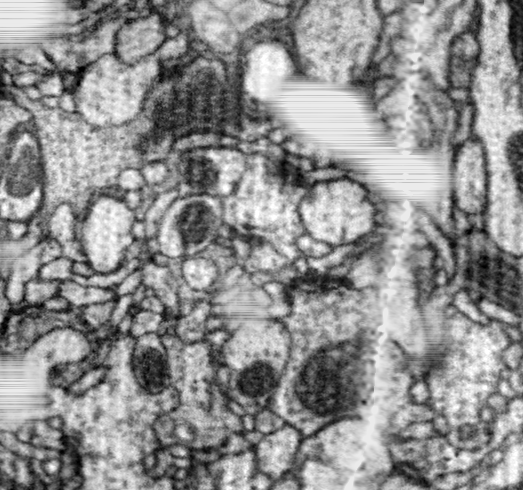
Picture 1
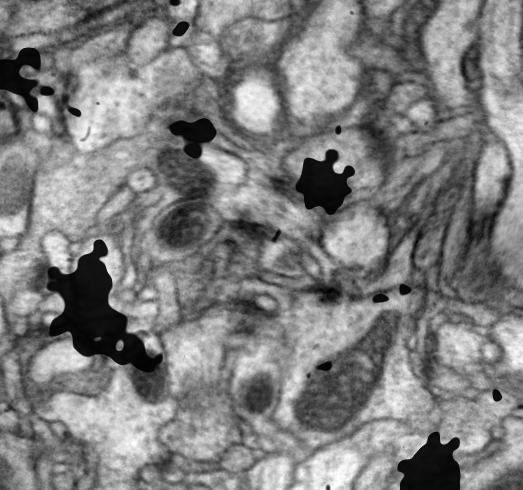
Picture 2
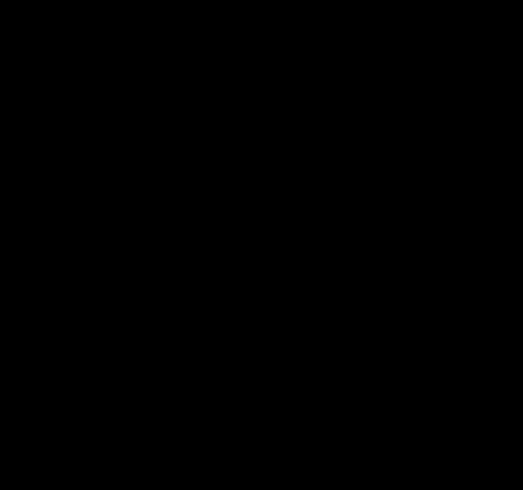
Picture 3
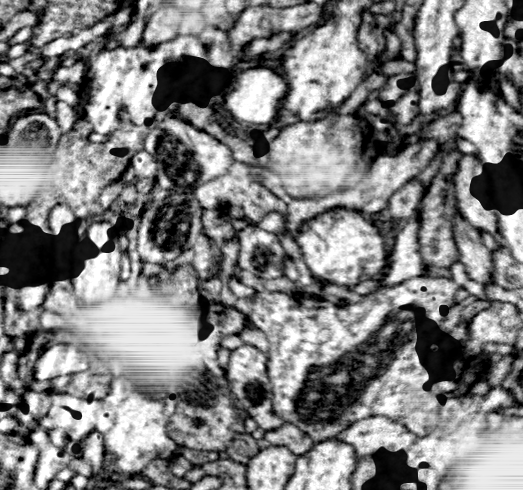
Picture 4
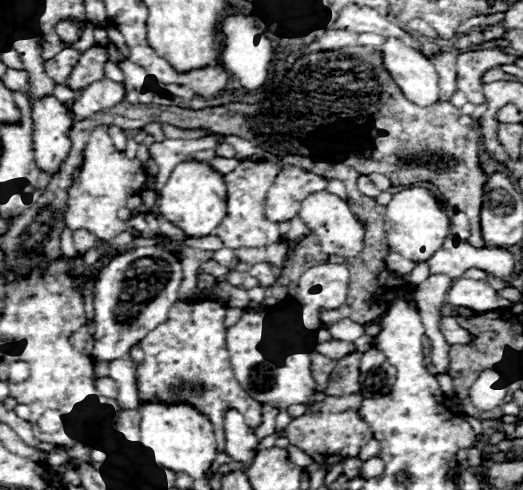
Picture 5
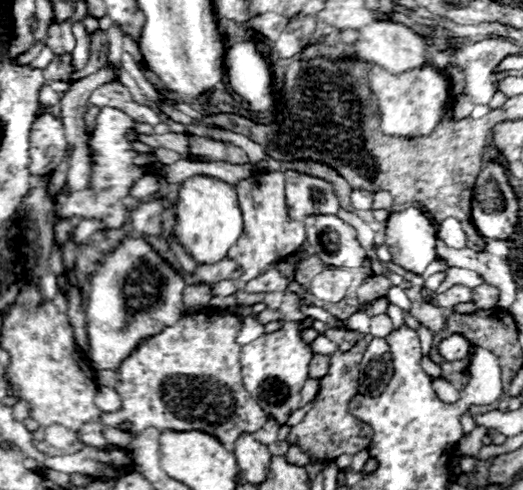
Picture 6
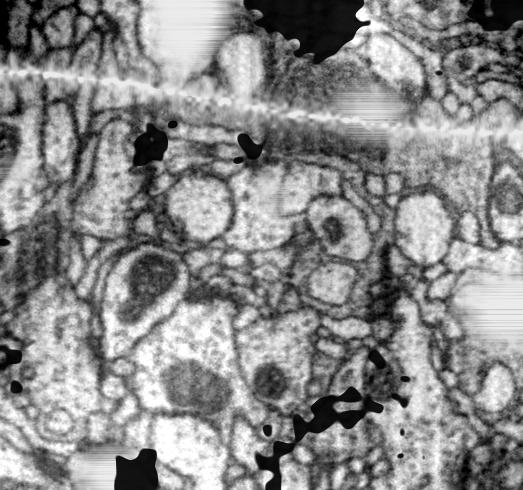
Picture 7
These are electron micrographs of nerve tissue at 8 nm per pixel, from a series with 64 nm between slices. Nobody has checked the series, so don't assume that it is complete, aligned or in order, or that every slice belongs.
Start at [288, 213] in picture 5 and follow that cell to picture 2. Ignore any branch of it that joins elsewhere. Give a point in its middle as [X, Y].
[194, 171]

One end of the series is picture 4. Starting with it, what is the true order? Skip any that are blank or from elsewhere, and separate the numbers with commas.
4, 2, 1, 6, 7, 5

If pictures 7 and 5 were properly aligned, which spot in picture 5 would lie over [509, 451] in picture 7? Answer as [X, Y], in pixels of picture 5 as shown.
[502, 451]

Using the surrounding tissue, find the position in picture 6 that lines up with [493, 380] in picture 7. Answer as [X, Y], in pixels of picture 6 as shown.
[482, 374]

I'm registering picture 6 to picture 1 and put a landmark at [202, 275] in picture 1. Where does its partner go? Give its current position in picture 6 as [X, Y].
[329, 287]

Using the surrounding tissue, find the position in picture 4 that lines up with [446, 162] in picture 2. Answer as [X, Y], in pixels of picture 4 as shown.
[425, 170]

